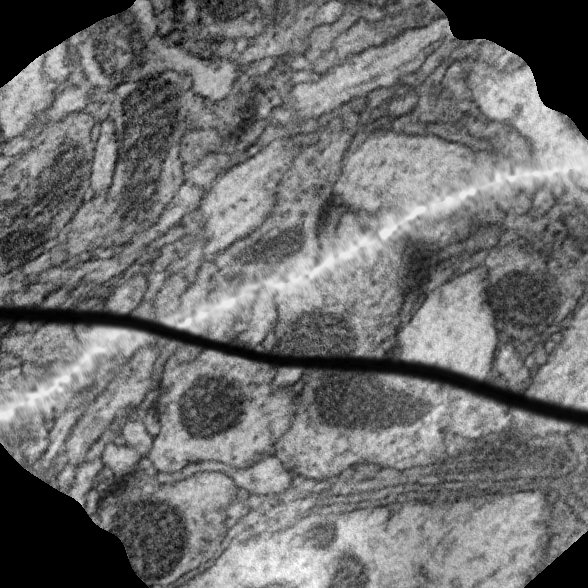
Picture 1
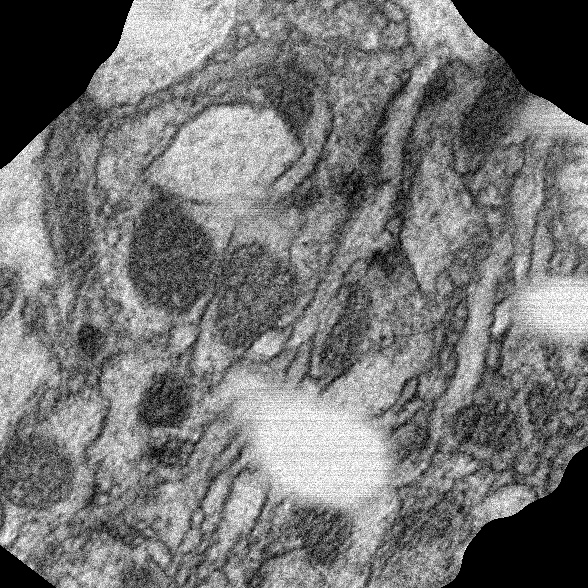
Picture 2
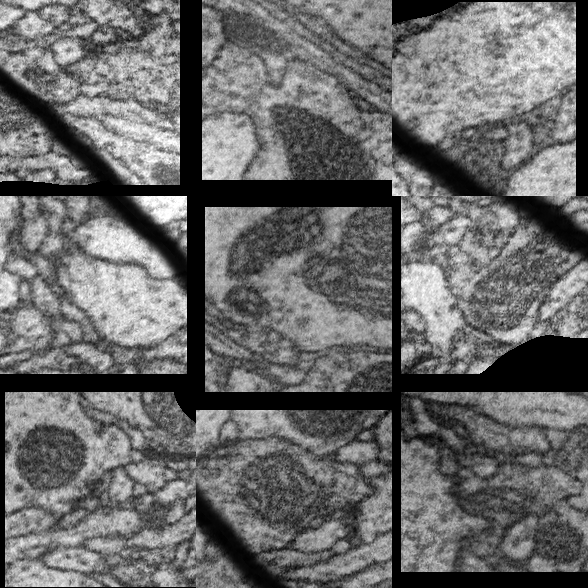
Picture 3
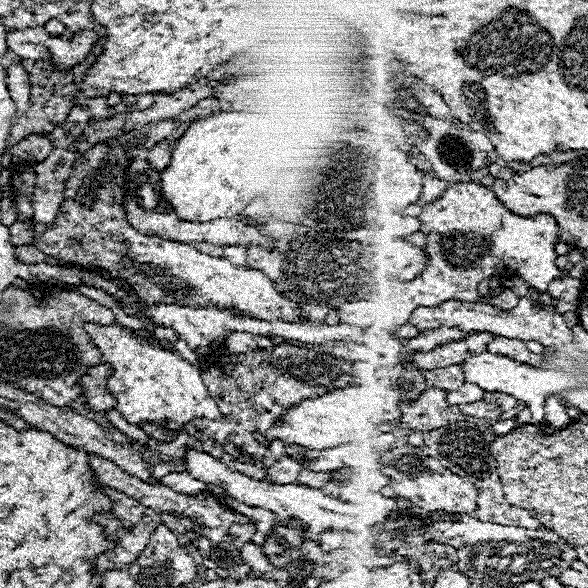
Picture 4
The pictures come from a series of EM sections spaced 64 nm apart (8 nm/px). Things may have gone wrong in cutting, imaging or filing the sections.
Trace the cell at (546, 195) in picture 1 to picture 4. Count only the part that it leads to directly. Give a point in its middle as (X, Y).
(22, 234)

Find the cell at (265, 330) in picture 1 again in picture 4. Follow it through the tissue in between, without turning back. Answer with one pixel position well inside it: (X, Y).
(359, 313)

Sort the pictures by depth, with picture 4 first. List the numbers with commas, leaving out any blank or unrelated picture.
4, 2, 3, 1

